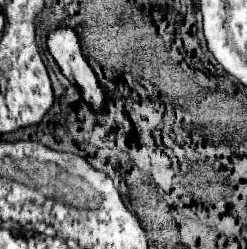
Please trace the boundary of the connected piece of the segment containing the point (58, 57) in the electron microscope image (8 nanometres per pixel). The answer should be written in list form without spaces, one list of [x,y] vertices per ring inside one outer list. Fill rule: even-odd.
[[[69,26],[57,28],[49,34],[49,52],[59,64],[61,72],[79,88],[83,100],[95,110],[105,110],[105,88],[99,84],[95,72],[81,54],[77,32]]]

